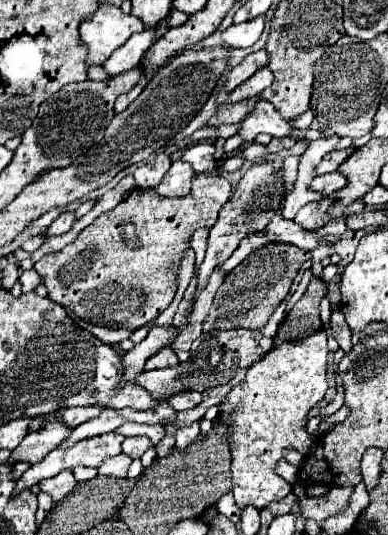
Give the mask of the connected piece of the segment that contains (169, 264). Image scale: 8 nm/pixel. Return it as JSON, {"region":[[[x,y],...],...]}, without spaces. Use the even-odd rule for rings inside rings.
{"region":[[[197,174],[193,178],[193,190],[183,198],[165,198],[155,190],[133,190],[129,198],[117,204],[113,210],[103,212],[99,218],[89,224],[73,244],[57,254],[43,256],[35,270],[45,278],[49,298],[61,304],[65,310],[71,310],[81,320],[87,320],[97,326],[107,328],[141,328],[151,324],[175,298],[177,292],[177,272],[181,266],[183,252],[191,248],[191,234],[197,228],[211,228],[217,222],[217,214],[231,196],[231,184],[213,174]],[[75,260],[83,260],[75,268]],[[101,290],[117,290],[117,294],[93,294]]]}

